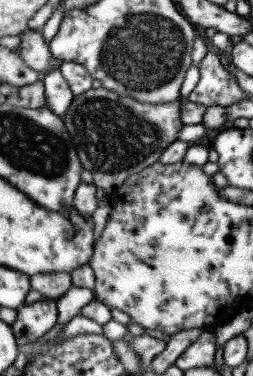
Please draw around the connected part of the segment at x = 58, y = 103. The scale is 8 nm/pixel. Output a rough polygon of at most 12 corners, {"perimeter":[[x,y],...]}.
{"perimeter":[[59,68],[42,80],[45,108],[62,116],[74,98]]}

